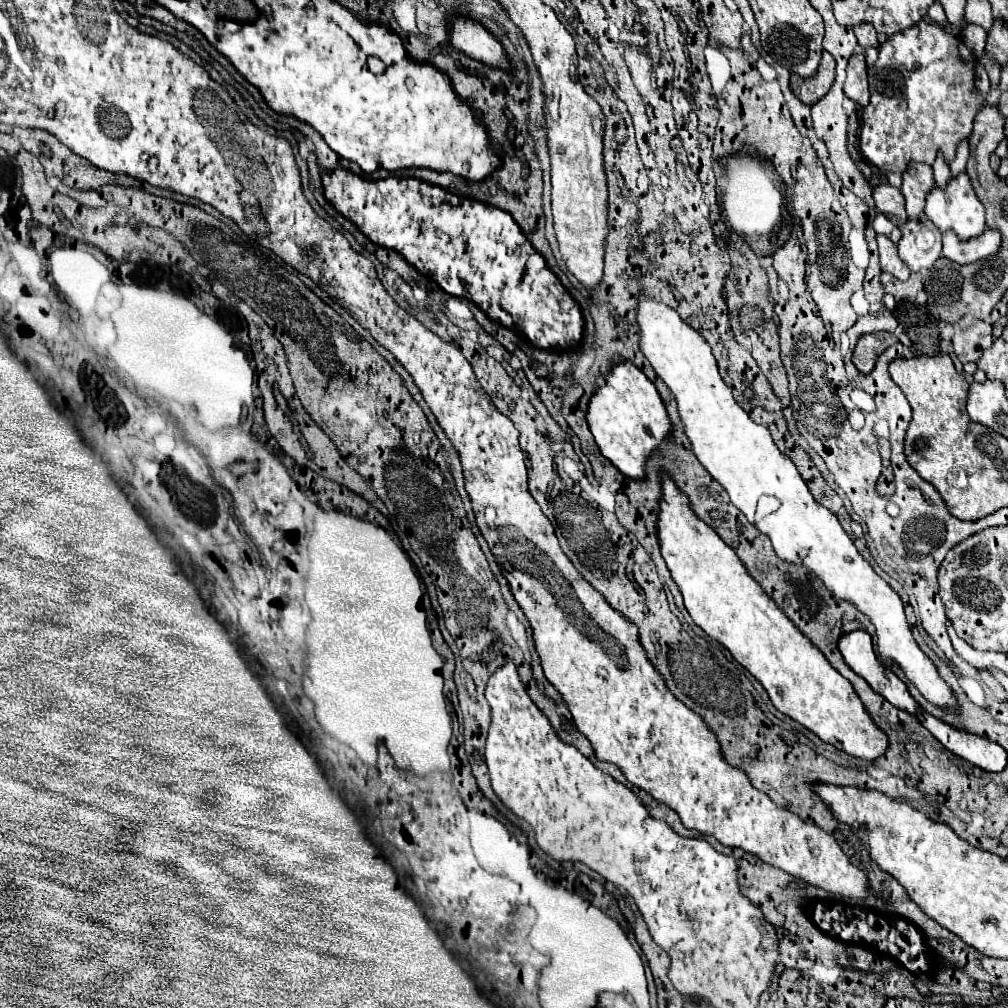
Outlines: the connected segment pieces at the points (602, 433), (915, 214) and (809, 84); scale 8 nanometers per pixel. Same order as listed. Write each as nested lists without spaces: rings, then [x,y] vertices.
[[[629,360],[615,362],[603,376],[605,384],[597,386],[587,404],[589,430],[603,452],[627,478],[643,478],[645,460],[671,432],[667,410],[653,382]]]
[[[909,164],[909,168],[903,174],[903,186],[901,192],[905,196],[907,202],[907,216],[911,220],[919,220],[923,206],[925,206],[925,198],[929,194],[929,190],[933,190],[933,170],[927,164]]]
[[[823,52],[817,74],[811,78],[791,76],[791,90],[803,104],[813,106],[829,92],[833,80],[835,80],[835,60],[829,52]]]

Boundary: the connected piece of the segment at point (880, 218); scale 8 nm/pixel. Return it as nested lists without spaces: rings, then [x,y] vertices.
[[[877,214],[877,218],[873,220],[873,228],[877,234],[887,236],[891,242],[899,242],[899,238],[901,238],[899,228],[891,220],[887,220],[883,214]]]

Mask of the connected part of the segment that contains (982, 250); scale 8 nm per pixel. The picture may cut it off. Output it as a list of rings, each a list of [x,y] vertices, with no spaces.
[[[985,228],[985,232],[971,240],[957,240],[953,232],[943,234],[943,256],[951,258],[959,264],[971,264],[983,258],[989,258],[999,250],[1001,246],[1001,234],[995,228]]]

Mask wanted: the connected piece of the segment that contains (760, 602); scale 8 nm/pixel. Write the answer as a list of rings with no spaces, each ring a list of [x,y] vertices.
[[[661,474],[661,504],[655,528],[661,556],[683,594],[685,608],[693,622],[707,636],[721,642],[731,656],[761,682],[779,712],[851,756],[875,760],[887,750],[885,732],[873,724],[853,686],[783,614],[753,576],[747,574],[747,568],[717,532],[695,516],[687,494],[675,486],[669,474]]]

